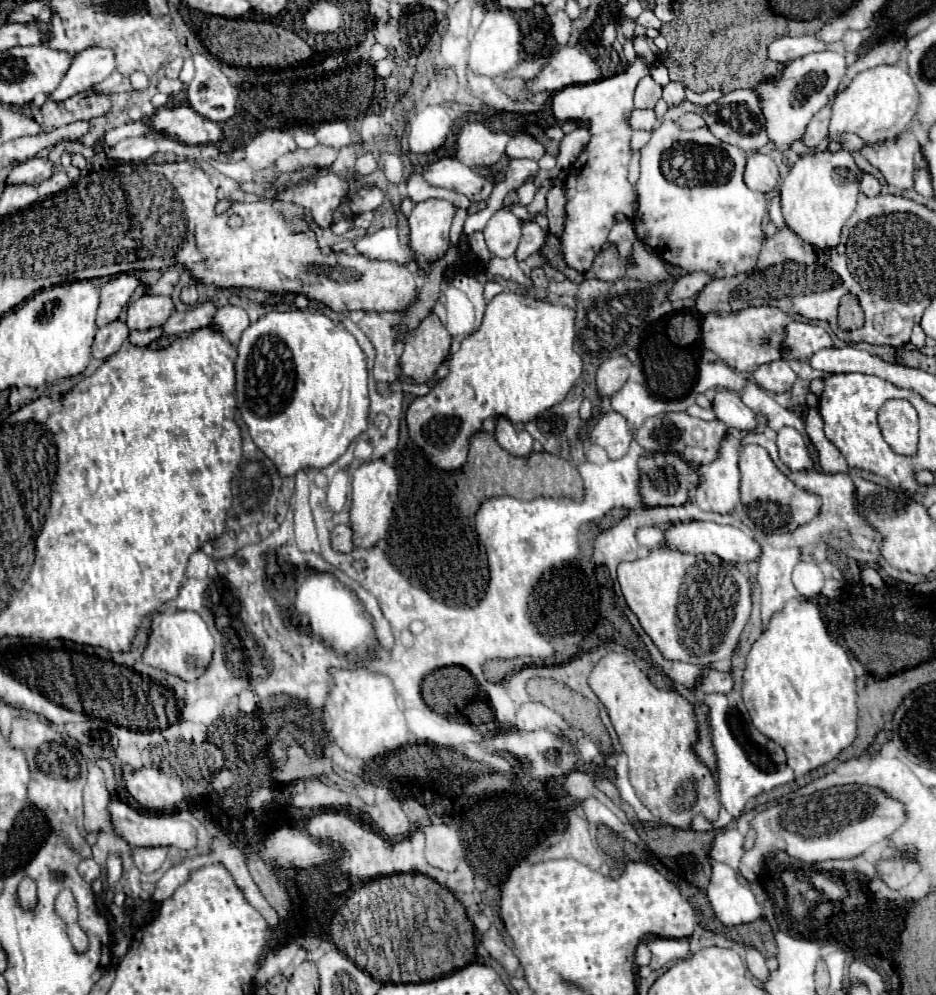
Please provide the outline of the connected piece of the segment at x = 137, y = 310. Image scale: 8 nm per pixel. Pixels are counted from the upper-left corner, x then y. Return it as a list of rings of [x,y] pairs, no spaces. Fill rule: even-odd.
[[[144,294],[128,306],[128,328],[130,330],[150,330],[162,326],[174,310],[174,300],[170,296],[150,296]]]

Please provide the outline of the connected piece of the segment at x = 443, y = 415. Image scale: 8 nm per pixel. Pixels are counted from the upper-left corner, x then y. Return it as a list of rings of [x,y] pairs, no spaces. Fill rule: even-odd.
[[[500,292],[488,302],[482,326],[462,340],[460,350],[450,358],[450,374],[438,382],[426,396],[416,398],[408,412],[406,422],[412,440],[444,470],[458,470],[466,464],[468,438],[482,428],[482,420],[504,414],[510,422],[530,422],[538,414],[556,406],[566,398],[576,380],[582,376],[582,358],[574,352],[576,340],[576,310],[556,306],[548,300],[536,300],[518,292]]]

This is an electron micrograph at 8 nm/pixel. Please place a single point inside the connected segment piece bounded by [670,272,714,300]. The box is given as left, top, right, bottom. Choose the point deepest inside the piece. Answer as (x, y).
(691, 284)

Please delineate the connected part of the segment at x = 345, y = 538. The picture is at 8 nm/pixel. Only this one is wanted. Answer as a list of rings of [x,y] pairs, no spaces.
[[[336,526],[332,530],[332,548],[336,552],[352,552],[354,550],[354,538],[350,526]]]

